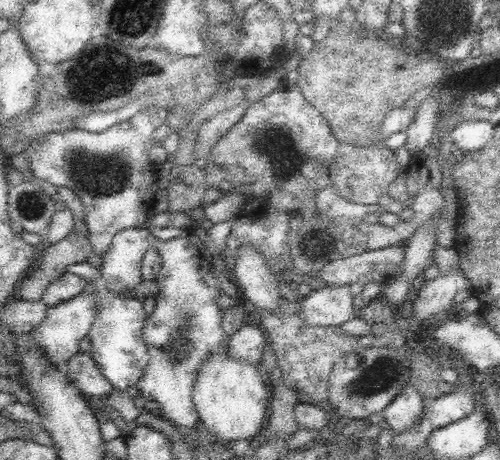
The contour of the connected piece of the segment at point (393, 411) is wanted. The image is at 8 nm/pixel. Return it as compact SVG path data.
M410 383L406 385L406 388L382 411L391 432L404 433L414 429L416 423L424 417L424 402L414 386Z

